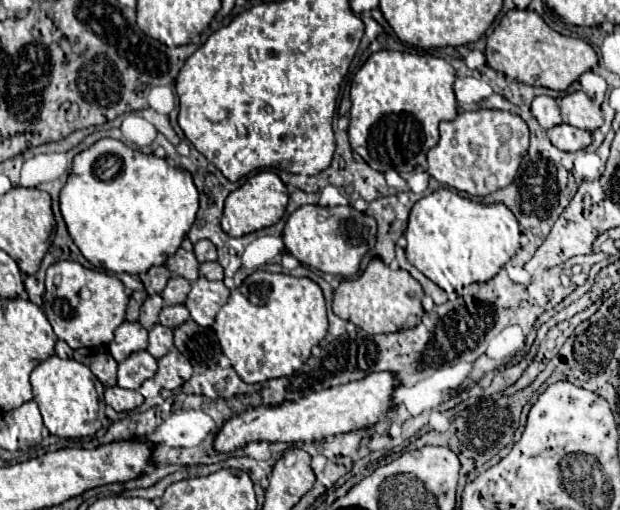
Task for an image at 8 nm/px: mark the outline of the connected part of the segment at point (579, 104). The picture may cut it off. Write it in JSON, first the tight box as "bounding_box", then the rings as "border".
{"bounding_box":[560,91,602,131],"border":[[[576,91],[560,99],[560,113],[564,123],[584,129],[584,131],[596,131],[602,127],[602,111],[600,105],[596,105],[586,93]]]}

